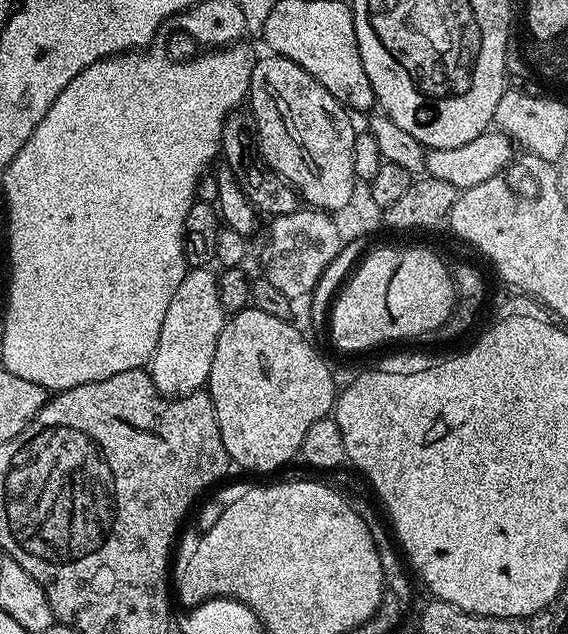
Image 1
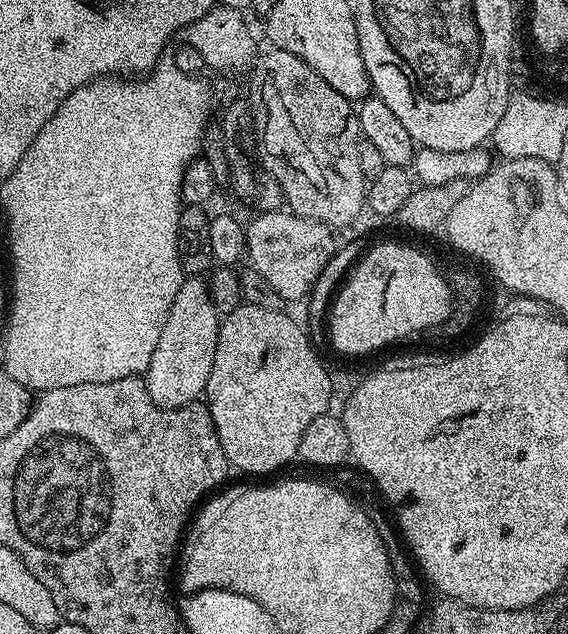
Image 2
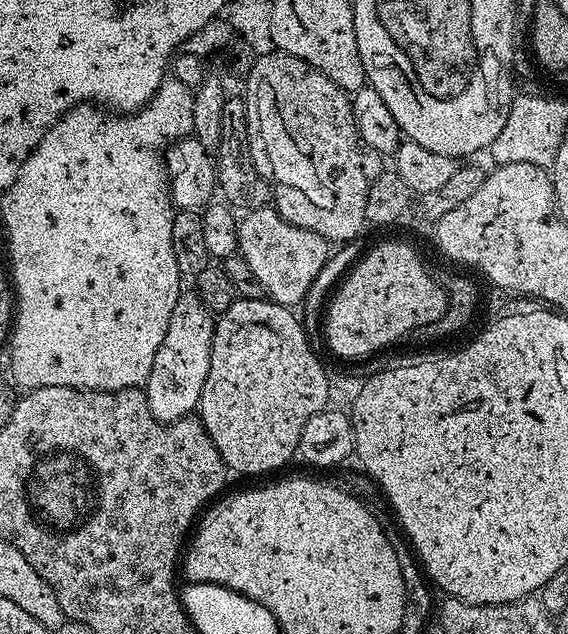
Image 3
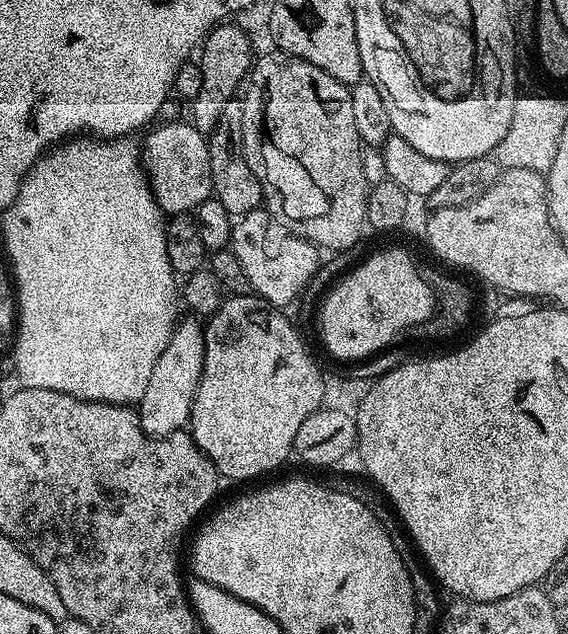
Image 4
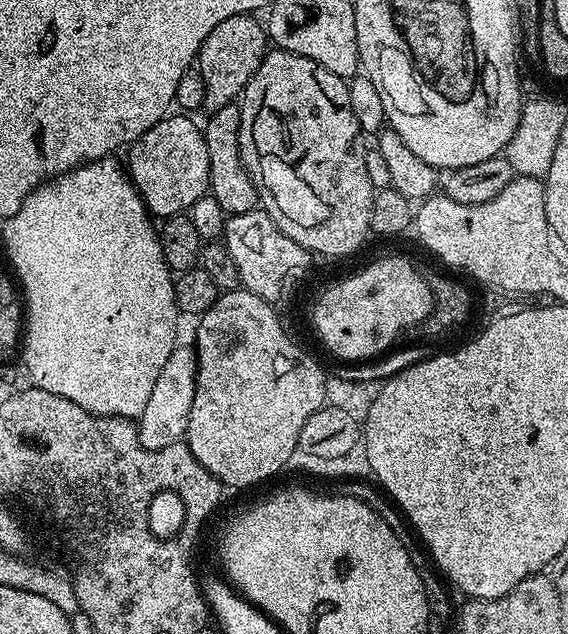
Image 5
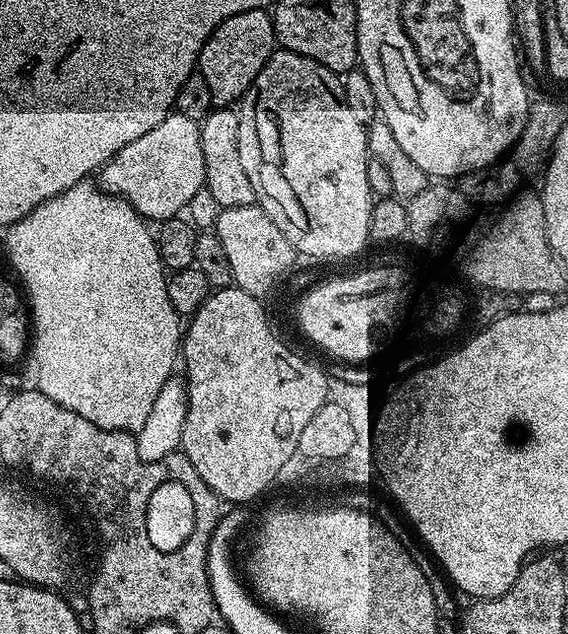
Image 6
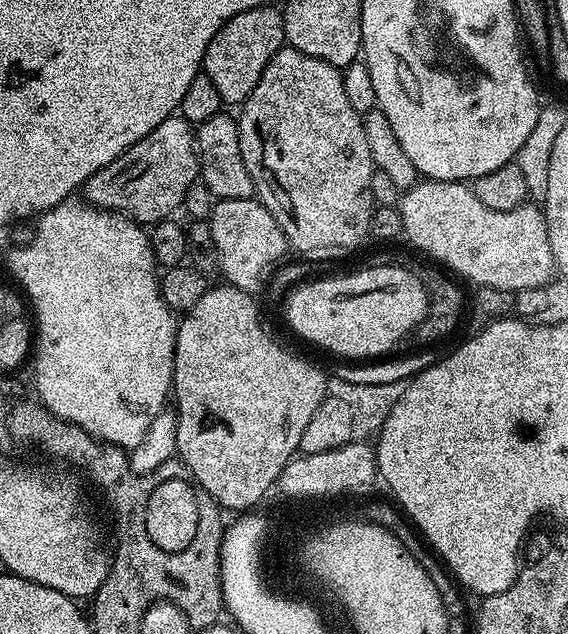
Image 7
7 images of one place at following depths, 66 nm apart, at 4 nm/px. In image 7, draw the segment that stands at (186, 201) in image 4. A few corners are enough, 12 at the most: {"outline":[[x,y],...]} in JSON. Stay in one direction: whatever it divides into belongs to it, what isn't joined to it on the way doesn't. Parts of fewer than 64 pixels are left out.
{"outline":[[173,114],[84,183],[141,226],[198,179],[193,125]]}

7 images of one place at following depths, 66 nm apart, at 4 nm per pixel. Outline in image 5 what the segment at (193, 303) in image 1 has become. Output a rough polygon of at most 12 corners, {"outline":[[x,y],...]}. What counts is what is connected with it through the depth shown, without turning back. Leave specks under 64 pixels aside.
{"outline":[[195,347],[166,358],[136,433],[146,450],[187,437]]}

